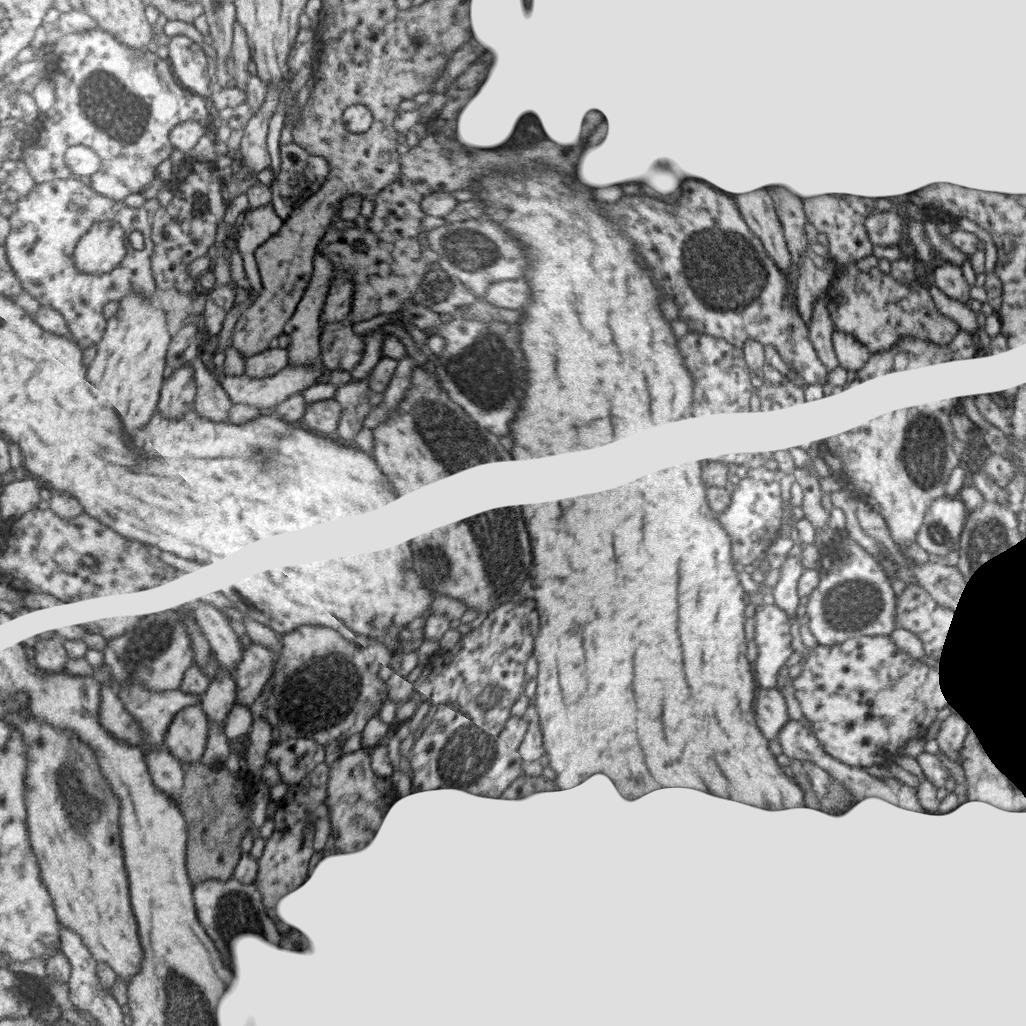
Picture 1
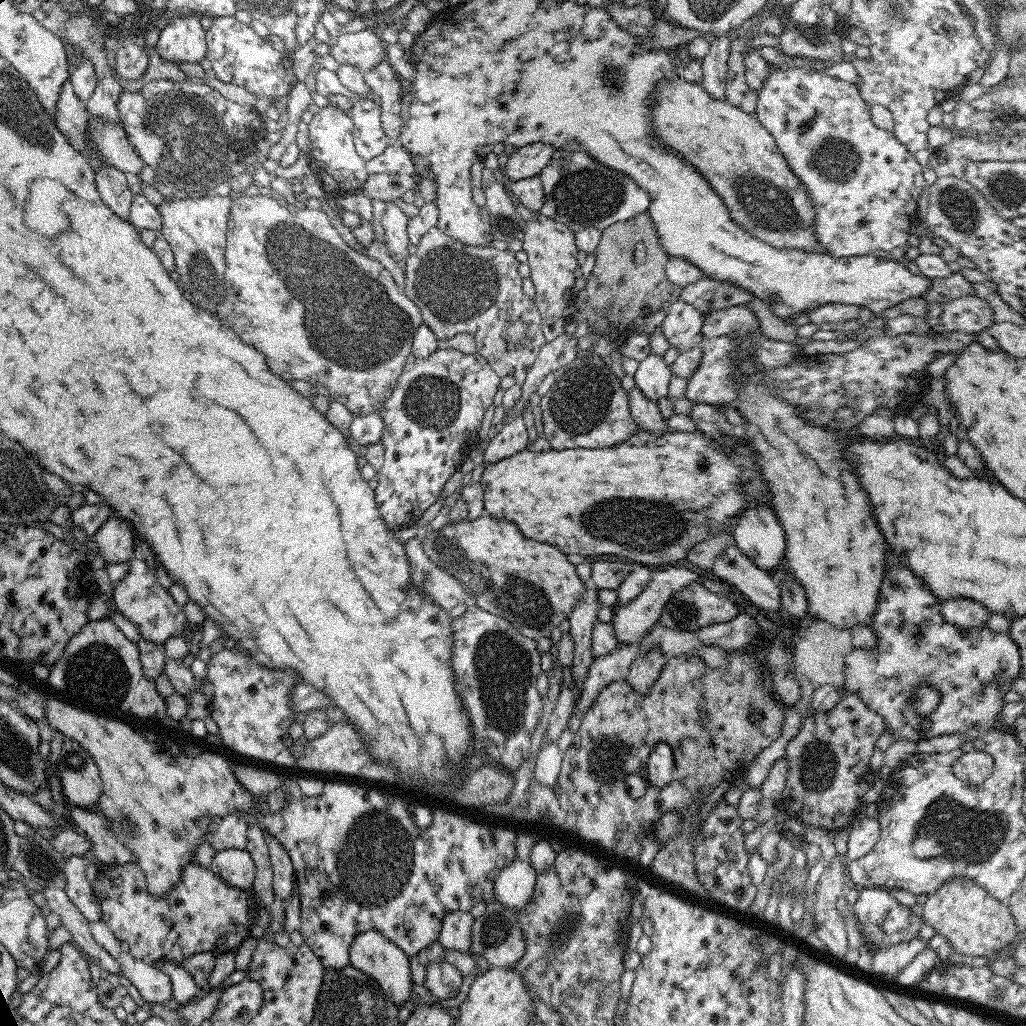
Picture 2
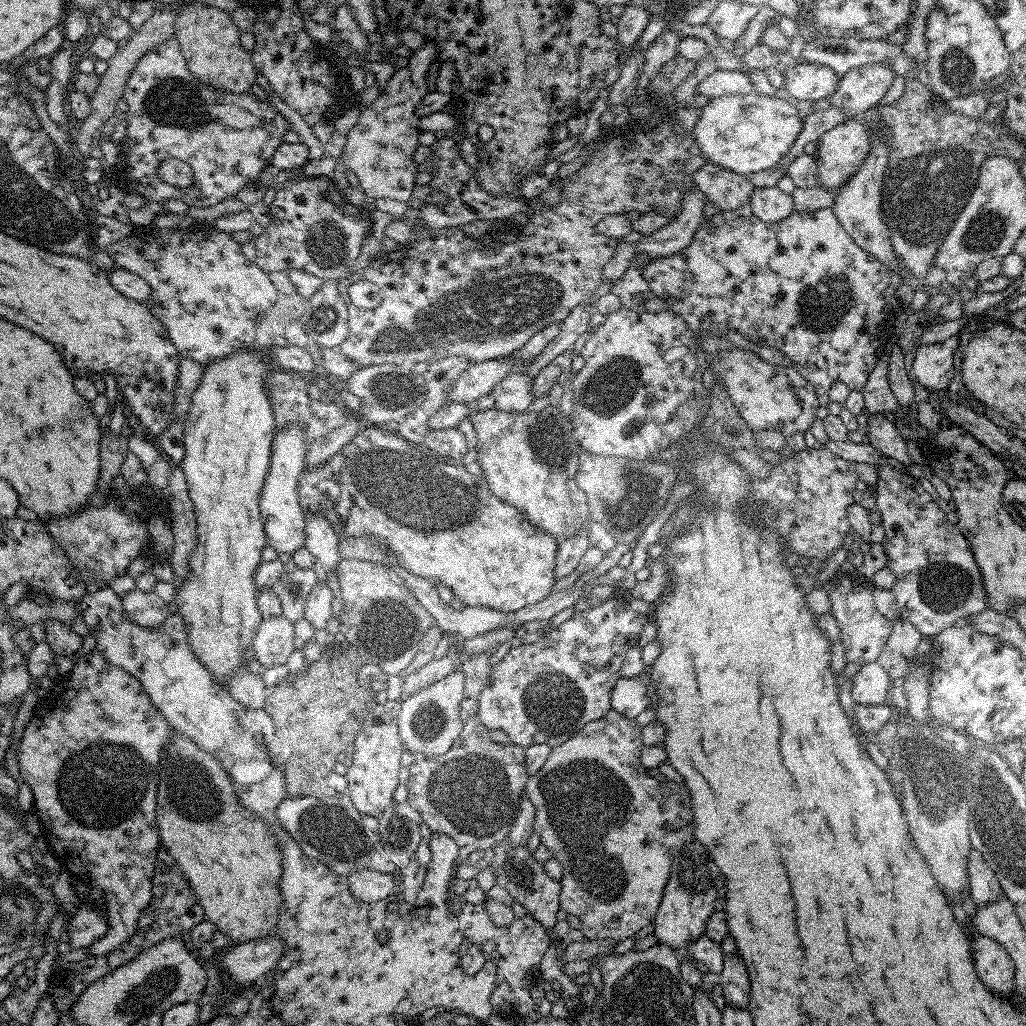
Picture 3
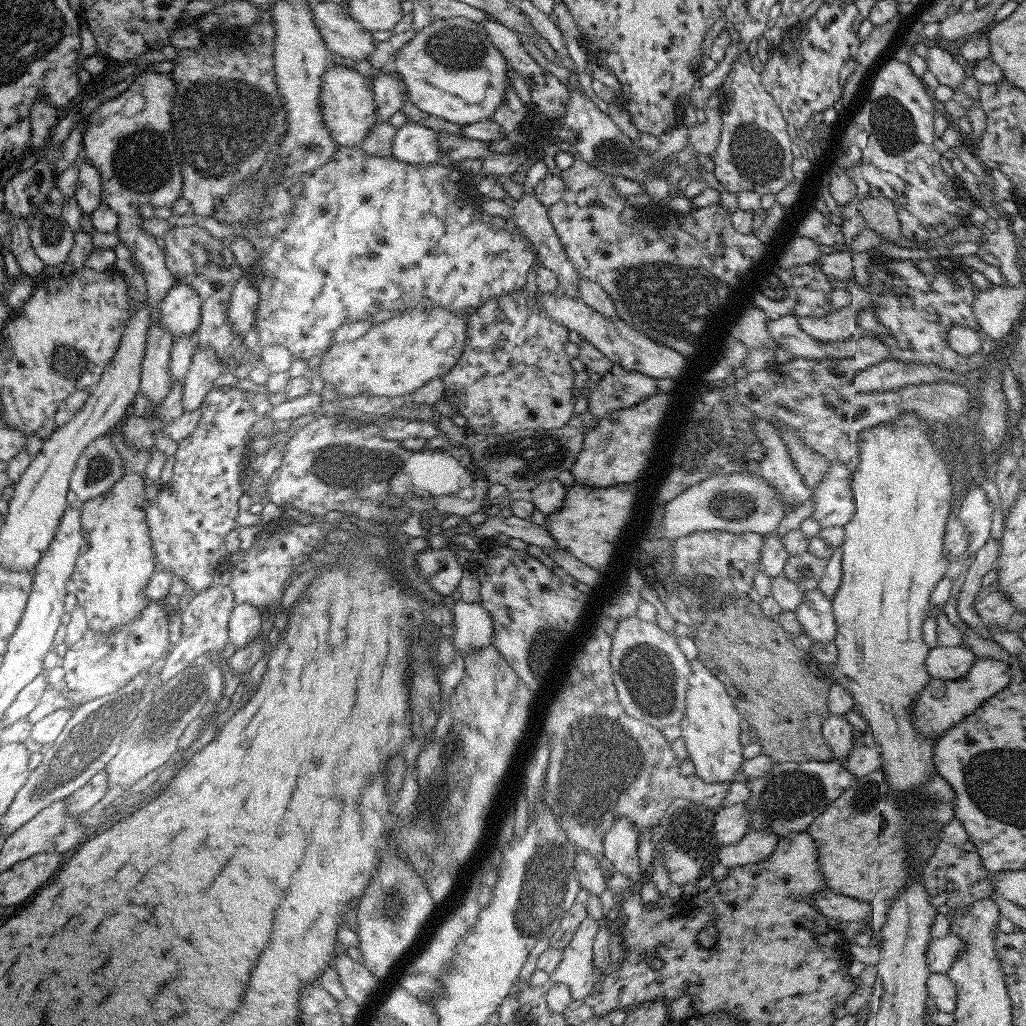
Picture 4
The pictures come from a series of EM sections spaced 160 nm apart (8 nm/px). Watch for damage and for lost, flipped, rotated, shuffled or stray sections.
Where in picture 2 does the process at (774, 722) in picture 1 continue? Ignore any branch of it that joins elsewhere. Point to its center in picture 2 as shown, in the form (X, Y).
(116, 540)

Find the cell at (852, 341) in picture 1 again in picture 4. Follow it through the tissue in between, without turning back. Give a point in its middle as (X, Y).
(180, 311)

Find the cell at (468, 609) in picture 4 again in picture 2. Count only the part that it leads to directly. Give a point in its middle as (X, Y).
(367, 429)

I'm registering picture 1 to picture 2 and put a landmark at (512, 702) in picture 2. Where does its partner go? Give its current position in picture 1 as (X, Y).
(484, 343)

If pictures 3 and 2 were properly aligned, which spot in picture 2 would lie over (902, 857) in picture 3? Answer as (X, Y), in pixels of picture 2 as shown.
(25, 417)

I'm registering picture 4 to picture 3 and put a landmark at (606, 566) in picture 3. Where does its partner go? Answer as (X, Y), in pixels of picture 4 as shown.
(516, 519)

